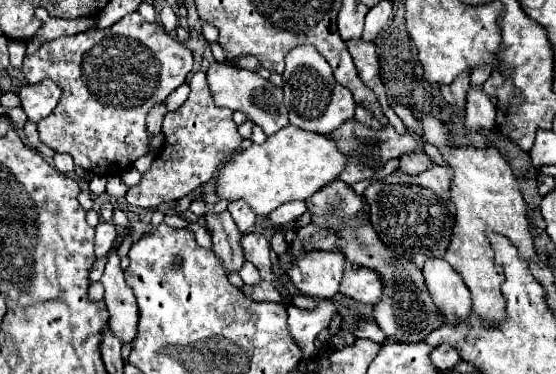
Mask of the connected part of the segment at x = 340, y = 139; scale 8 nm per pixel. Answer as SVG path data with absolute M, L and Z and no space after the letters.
M355 118L345 120L339 128L329 132L327 136L335 142L335 146L347 158L347 166L339 176L347 184L369 180L369 178L375 176L375 172L379 172L385 166L387 160L391 160L395 156L401 156L401 154L411 154L411 152L417 150L417 142L411 134L397 134L393 126L383 126L381 130L373 130L373 128L357 122Z

